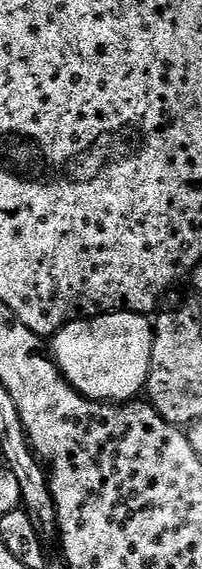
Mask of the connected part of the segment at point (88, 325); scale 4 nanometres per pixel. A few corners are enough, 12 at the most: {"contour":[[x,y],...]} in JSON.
{"contour":[[112,311],[52,337],[62,376],[87,399],[145,392],[154,328]]}

